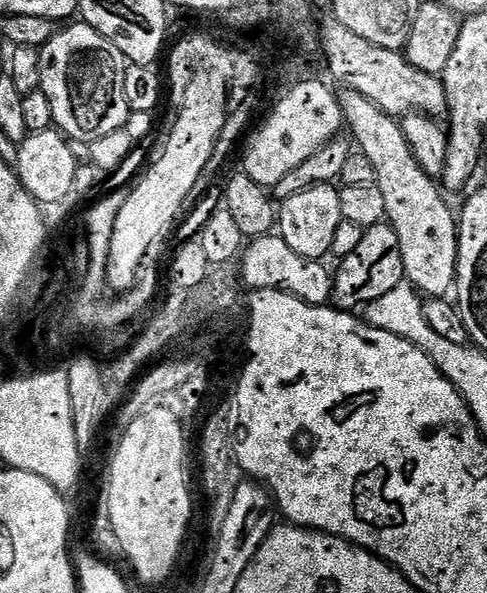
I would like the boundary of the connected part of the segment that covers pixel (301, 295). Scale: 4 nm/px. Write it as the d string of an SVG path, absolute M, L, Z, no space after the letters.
M270 233L268 235L259 235L252 240L253 243L244 248L243 254L240 256L241 278L244 286L249 289L272 289L275 291L286 291L289 295L294 295L296 299L301 299L305 303L310 303L316 307L324 307L330 302L329 294L335 291L335 283L331 278L331 271L324 266L324 262L308 259L307 257L299 257L299 253L295 253L295 249L291 249L291 245L287 245L287 241L281 239L280 234Z

